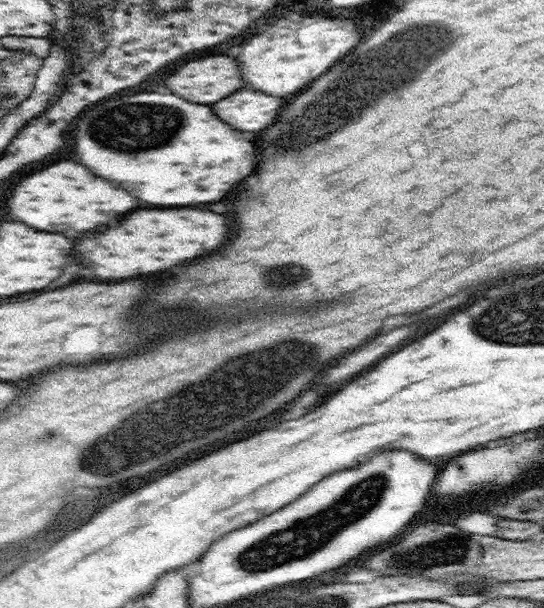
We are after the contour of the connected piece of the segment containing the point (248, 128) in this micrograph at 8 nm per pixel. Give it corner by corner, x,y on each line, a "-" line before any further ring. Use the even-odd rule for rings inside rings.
236,90
230,96
218,100
216,104
212,104
212,108
214,108
214,114
222,122
230,124
234,130
240,130
240,132
258,132
258,130
262,130
262,128
266,128
268,124
274,122
274,116
282,108
282,98
268,96
268,94
258,92
258,90

